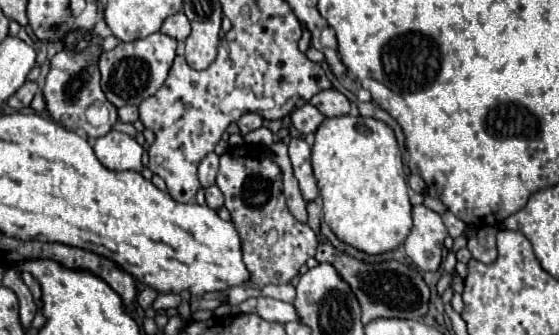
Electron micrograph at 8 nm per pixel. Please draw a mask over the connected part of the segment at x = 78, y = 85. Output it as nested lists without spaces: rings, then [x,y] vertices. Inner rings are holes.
[[[87,36],[89,40],[89,46],[83,50],[83,52],[73,52],[71,48],[63,48],[61,52],[57,52],[51,60],[51,70],[47,74],[47,80],[45,80],[45,100],[47,100],[47,110],[51,112],[53,120],[65,128],[83,128],[89,136],[103,136],[111,130],[111,126],[117,122],[117,108],[111,106],[105,98],[105,94],[101,92],[101,86],[99,86],[99,68],[97,68],[97,58],[99,58],[99,48],[93,44],[91,36]],[[93,102],[105,102],[105,106],[109,108],[111,116],[109,116],[109,122],[105,126],[91,126],[85,118],[85,110],[93,104]]]

